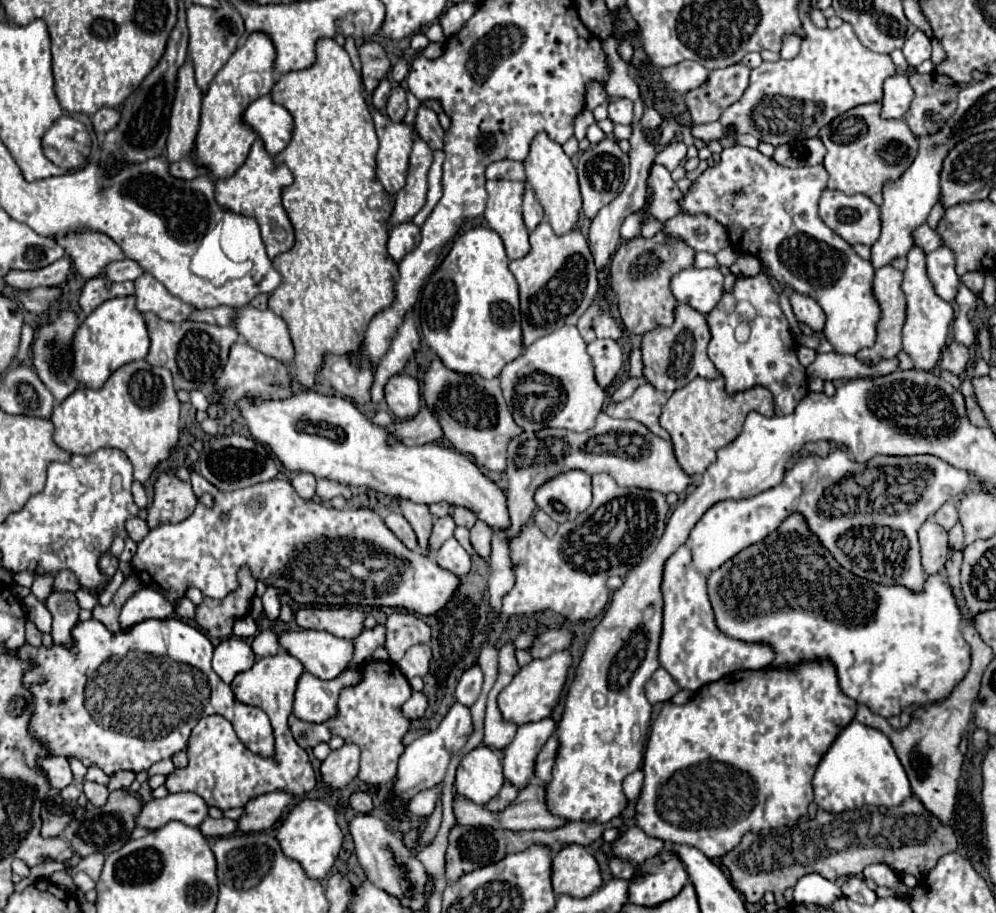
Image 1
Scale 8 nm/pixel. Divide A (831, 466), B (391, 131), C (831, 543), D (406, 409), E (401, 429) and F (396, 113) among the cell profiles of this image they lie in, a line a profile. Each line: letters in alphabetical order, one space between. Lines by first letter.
A C
B
D
E
F

